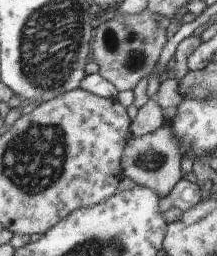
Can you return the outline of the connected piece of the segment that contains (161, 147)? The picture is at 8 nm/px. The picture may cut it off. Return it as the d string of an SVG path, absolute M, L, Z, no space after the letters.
M165 123L151 134L144 134L140 138L128 137L124 144L121 157L121 170L123 177L128 177L135 185L152 188L160 197L168 194L180 178L180 154L178 142L172 138L172 132Z

